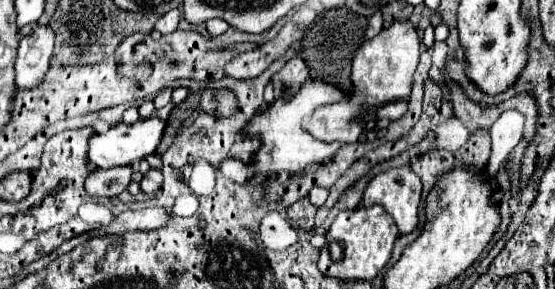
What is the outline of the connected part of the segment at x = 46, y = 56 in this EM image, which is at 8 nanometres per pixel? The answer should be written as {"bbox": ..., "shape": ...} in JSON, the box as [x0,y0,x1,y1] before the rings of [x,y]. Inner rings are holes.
{"bbox":[16,28,54,88],"shape":[[[34,28],[32,34],[24,36],[18,46],[16,56],[16,86],[30,88],[36,86],[50,66],[54,52],[54,32],[52,28]]]}

